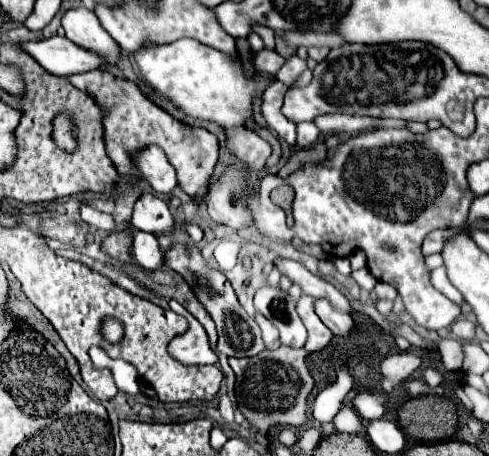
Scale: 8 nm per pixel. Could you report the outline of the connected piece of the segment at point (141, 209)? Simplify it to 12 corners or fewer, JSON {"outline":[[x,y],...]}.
{"outline":[[142,192],[132,224],[150,234],[172,232],[168,204]]}

